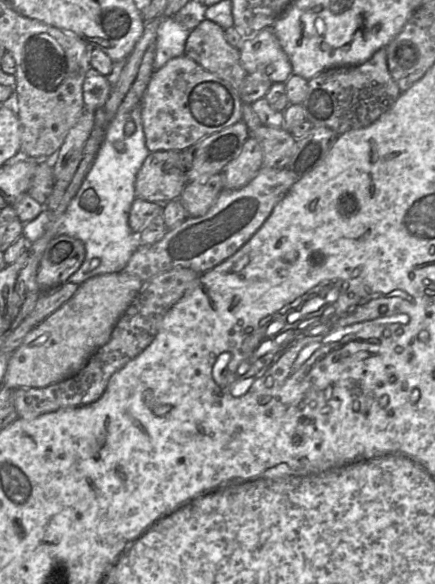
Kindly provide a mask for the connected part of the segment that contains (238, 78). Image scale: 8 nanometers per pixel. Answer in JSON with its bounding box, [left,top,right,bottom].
[184,18,247,94]

